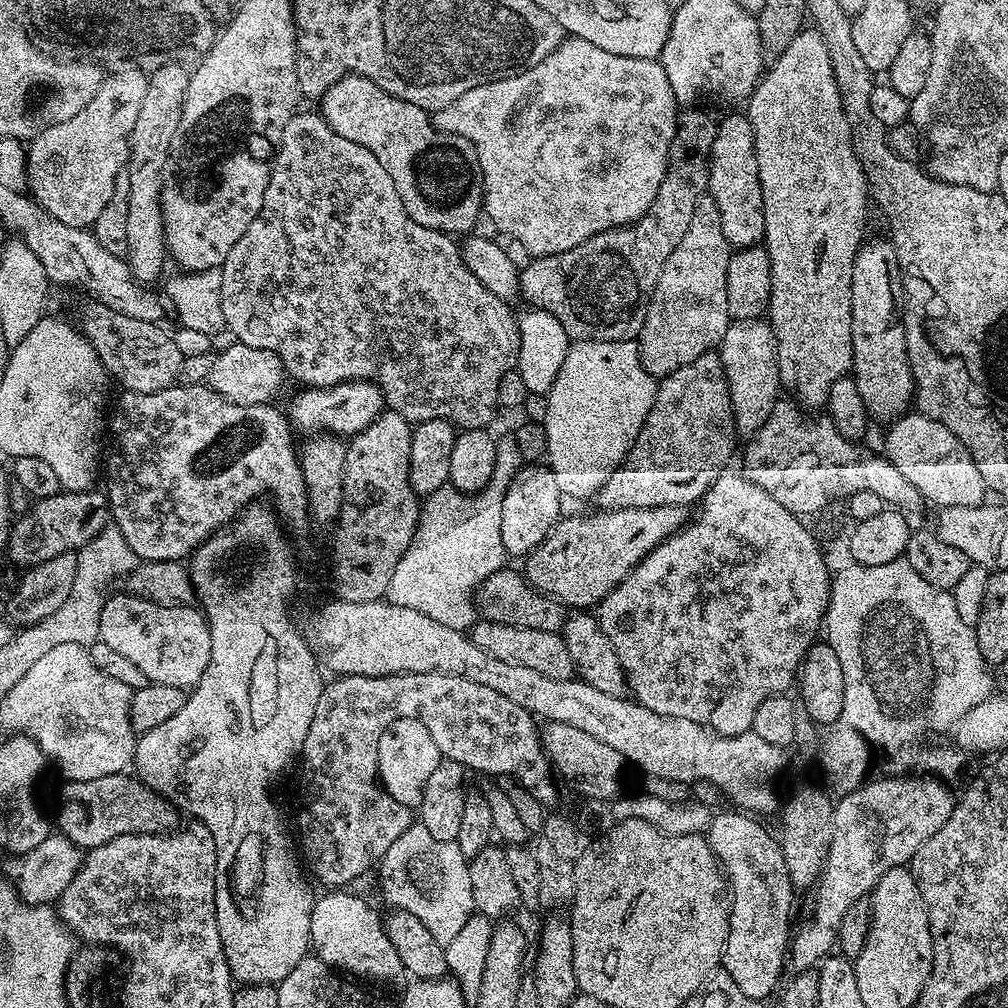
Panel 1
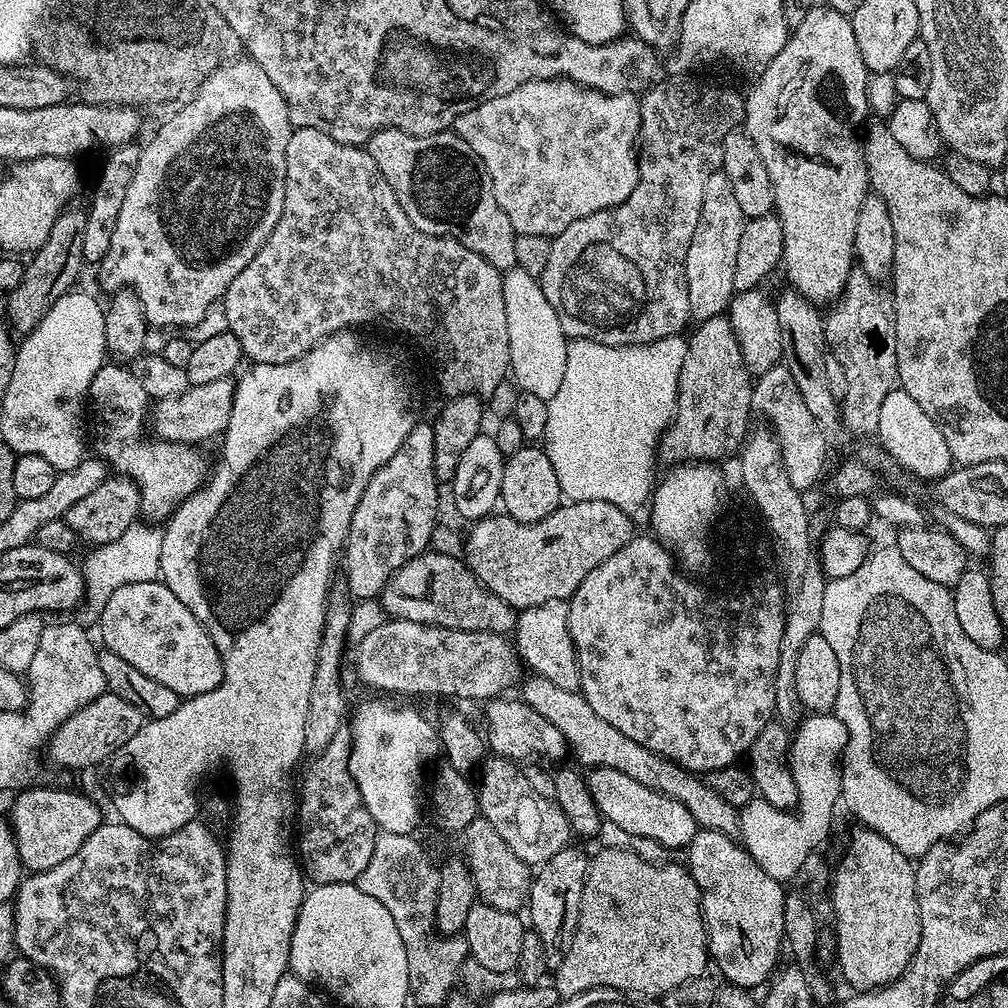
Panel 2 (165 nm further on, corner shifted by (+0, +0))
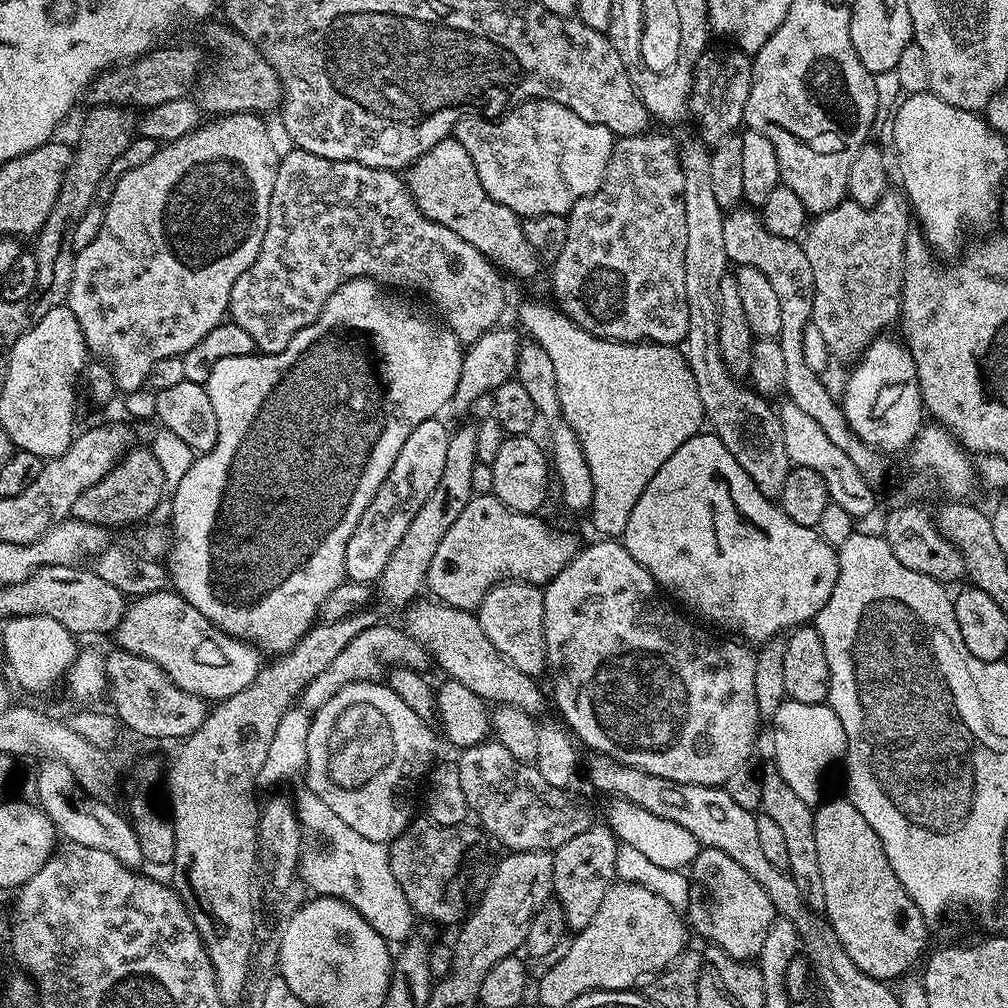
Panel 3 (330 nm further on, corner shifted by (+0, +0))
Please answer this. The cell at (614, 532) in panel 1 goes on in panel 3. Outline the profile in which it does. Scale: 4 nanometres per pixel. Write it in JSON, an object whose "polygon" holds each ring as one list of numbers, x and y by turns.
{"polygon":[[491,494,473,495,472,500,458,514,454,526,446,530,446,535,442,537,442,542,438,546,438,551,434,553,434,559,430,561,430,570,426,588,439,603,449,604,455,608,461,608,467,612,479,609,480,603,486,598,486,594,497,584,505,582,523,582,525,584,535,584,543,586,549,580,554,579,562,569,565,568,577,552,580,551,581,541,576,541,568,532,559,532,556,528,551,528,541,517,536,514,510,510,502,501]]}

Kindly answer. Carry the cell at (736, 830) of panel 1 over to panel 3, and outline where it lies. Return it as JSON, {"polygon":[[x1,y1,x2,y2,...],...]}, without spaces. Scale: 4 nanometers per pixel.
{"polygon":[[701,847,690,867,686,909,687,923,695,935,697,932,702,939,708,940,704,942,726,950,726,954,734,958,752,962,759,957,762,942,766,942,766,930,770,930,777,916,766,890,762,890,730,854,722,854,717,848]]}

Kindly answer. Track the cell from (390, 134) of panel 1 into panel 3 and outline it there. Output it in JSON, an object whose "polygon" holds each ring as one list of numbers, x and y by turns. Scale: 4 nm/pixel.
{"polygon":[[449,138,438,142,429,152,422,154,422,158,408,165,406,183,408,193,426,218,446,226,446,230,454,230,458,238,466,238,466,242,470,242,483,256,488,257,497,269,505,273,508,271,512,276,532,276,542,268,541,260,536,257,534,250,530,250,530,242,526,242,526,234,522,234,521,217,516,216,514,210,510,210,510,206,502,206,488,197,478,178,478,170,474,170,470,154,466,154,466,146,459,144,456,139]]}

